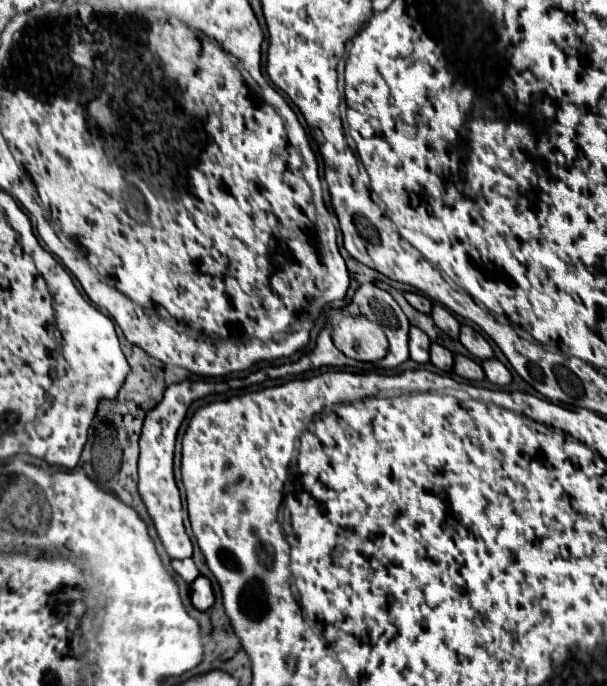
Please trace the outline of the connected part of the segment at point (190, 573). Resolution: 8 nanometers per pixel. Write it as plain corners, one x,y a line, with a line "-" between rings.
180,559
180,561
172,561
172,567
174,571
188,583
192,583
196,577
198,577
198,569
194,565
192,559

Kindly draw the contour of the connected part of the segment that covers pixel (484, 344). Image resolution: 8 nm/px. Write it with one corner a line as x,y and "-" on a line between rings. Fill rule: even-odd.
462,325
462,327
460,327
460,343
462,343
474,357
478,357
478,359
482,359
482,361
494,357
494,351
492,351
490,343
488,343
478,331
474,331
474,329
468,327
468,325

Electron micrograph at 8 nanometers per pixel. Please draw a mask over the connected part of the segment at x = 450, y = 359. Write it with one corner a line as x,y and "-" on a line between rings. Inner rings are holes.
432,343
430,345
430,363
436,365
438,369
450,373
452,371
452,363
454,363
454,355
446,347
442,347
438,343

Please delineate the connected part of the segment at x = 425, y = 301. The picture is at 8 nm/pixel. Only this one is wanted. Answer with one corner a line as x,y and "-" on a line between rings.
406,291
404,297
406,297
406,301
408,301
416,311
430,315
430,311
432,311
432,301
430,301
428,297
424,297
424,295
420,295
420,293
412,293
412,291

